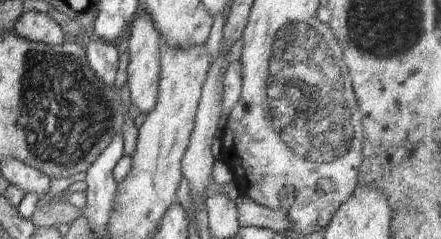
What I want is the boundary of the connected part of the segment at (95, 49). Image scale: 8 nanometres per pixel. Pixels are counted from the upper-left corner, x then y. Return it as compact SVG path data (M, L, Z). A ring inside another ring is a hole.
M93 37L86 46L83 46L90 68L106 86L114 86L116 71L118 70L118 56L121 46L106 43L104 40Z

